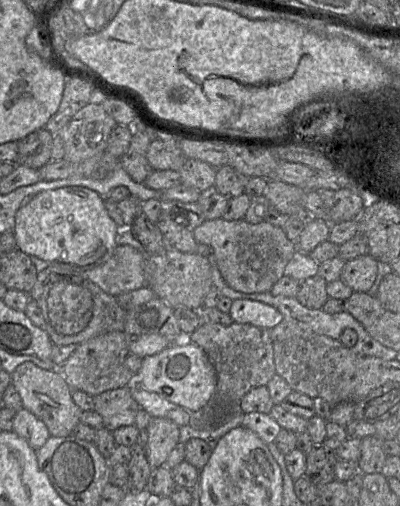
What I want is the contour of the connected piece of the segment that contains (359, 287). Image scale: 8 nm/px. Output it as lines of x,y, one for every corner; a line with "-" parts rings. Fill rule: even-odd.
370,254
345,261
340,279
355,292
368,293
379,275
384,275
383,266

